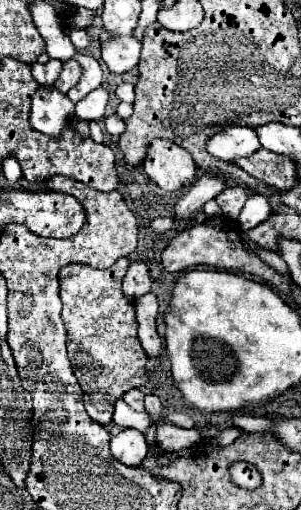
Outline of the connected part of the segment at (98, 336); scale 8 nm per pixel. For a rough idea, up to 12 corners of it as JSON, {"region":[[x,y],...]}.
{"region":[[109,269],[59,271],[67,351],[91,419],[149,381],[135,305]]}

